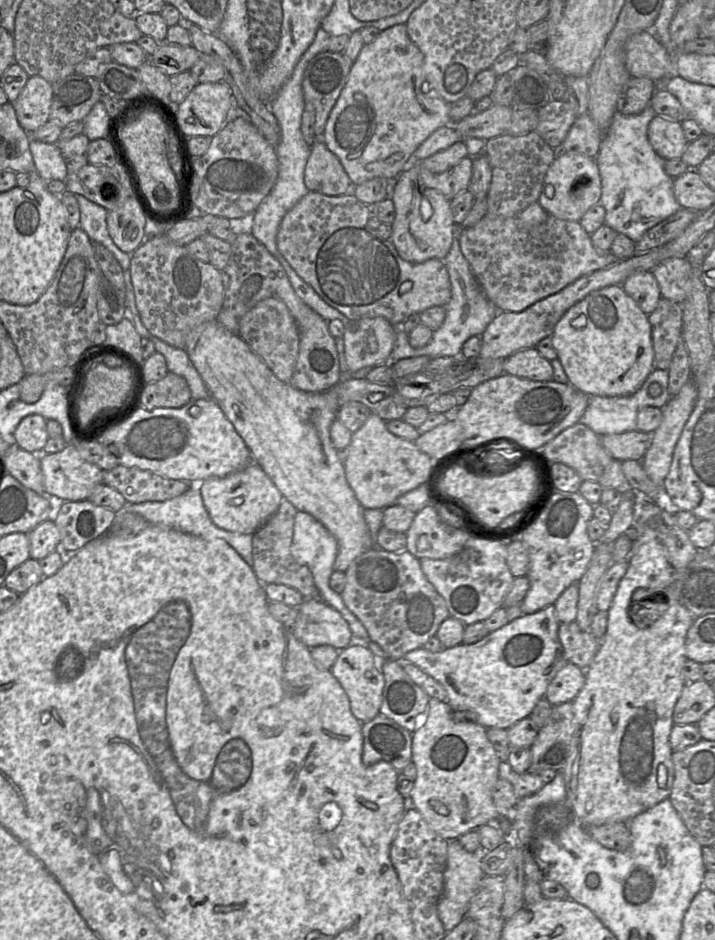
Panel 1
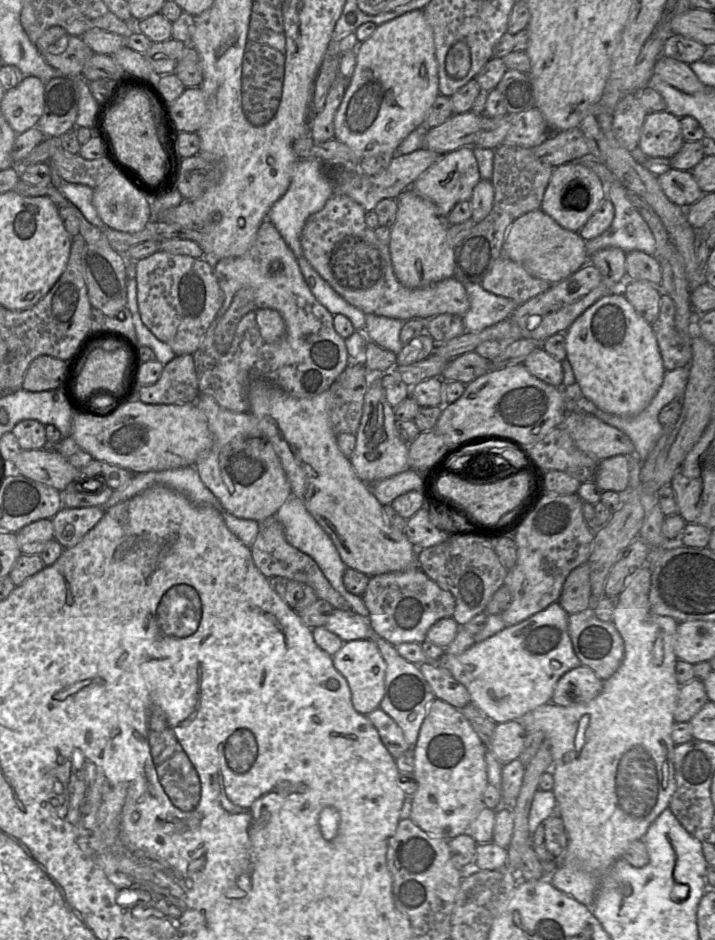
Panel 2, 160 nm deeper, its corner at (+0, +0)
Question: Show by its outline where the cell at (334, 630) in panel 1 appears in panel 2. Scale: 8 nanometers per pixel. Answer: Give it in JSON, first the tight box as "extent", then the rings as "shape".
{"extent":[324,609,375,642],"shape":[[[334,609],[324,627],[343,642],[369,639],[375,635],[369,618],[353,610]]]}

